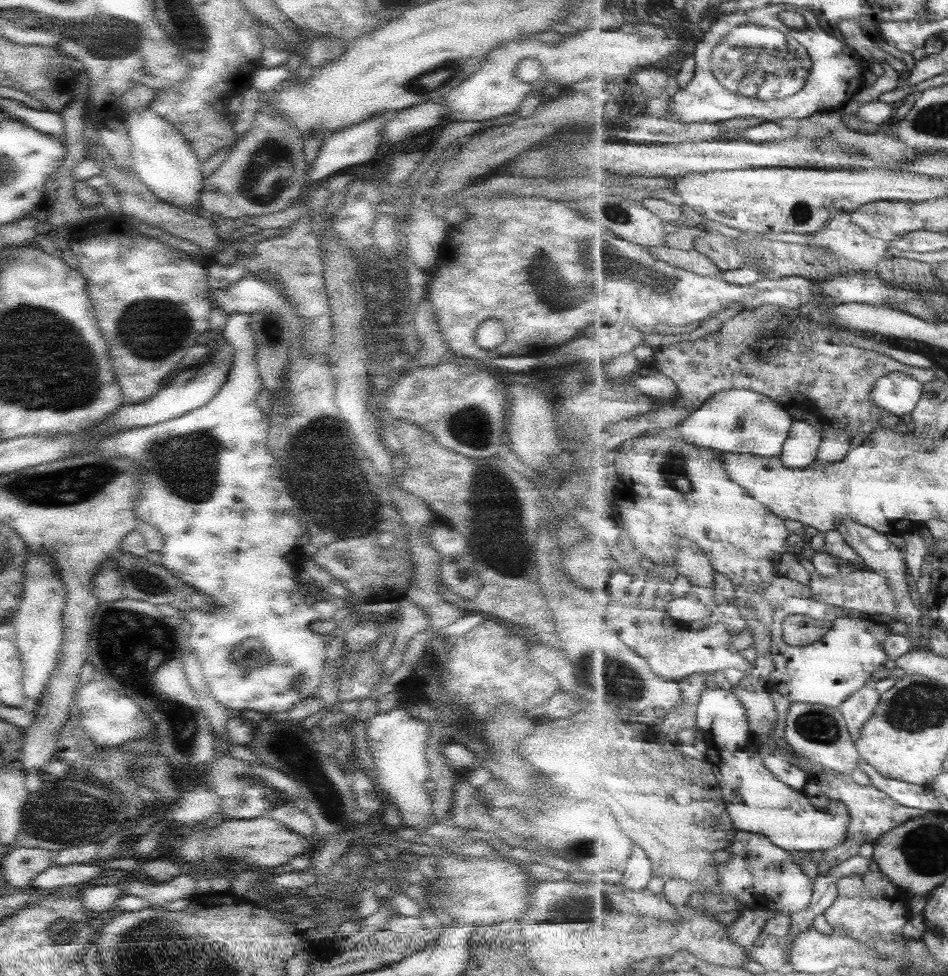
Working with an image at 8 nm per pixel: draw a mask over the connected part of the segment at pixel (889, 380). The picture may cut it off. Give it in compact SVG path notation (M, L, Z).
M893 372L878 381L874 390L875 404L891 414L911 414L922 398L924 385L905 372Z

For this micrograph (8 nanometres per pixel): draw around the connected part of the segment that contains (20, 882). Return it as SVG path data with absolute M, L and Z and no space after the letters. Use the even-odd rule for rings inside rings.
M14 848L1 858L3 879L18 891L30 891L31 882L43 870L50 868L57 855L55 850L43 848Z

